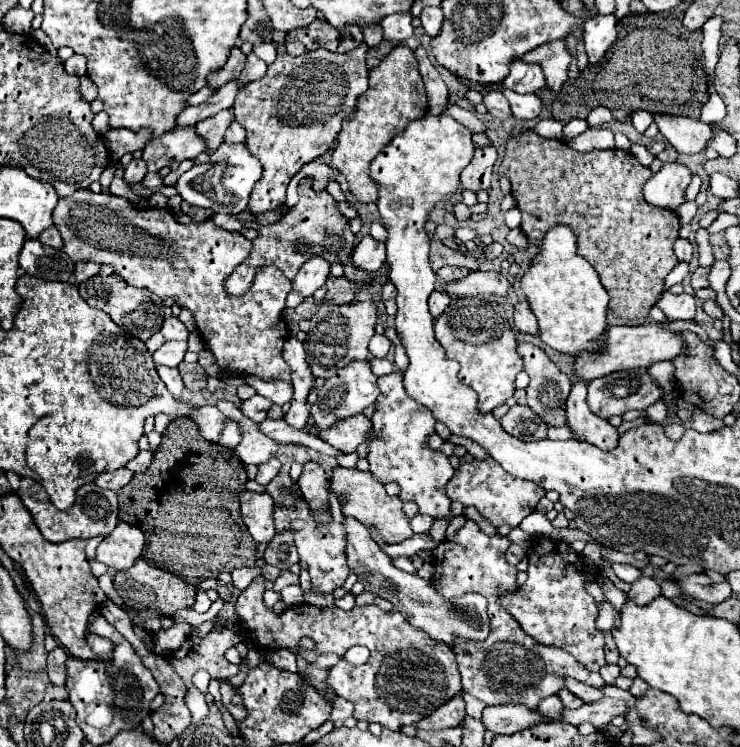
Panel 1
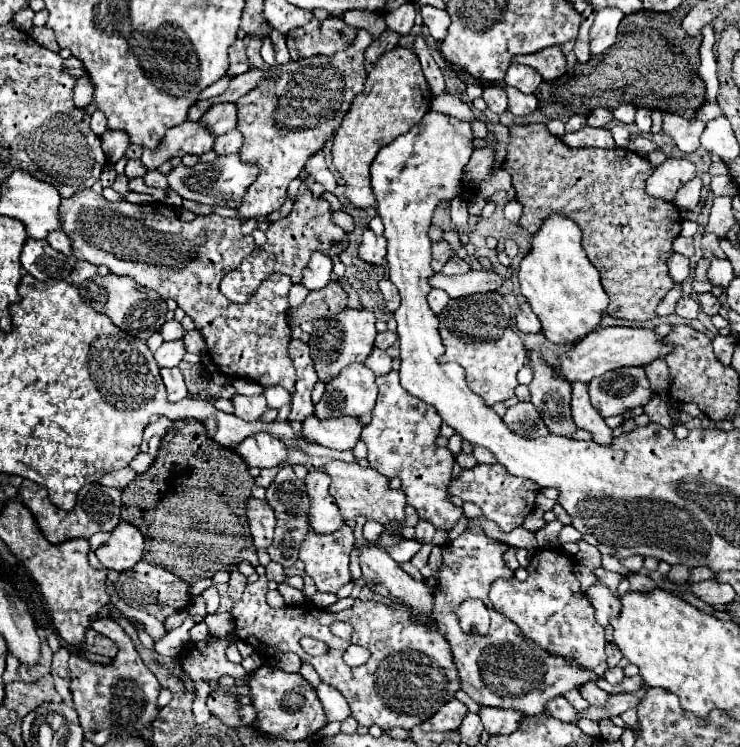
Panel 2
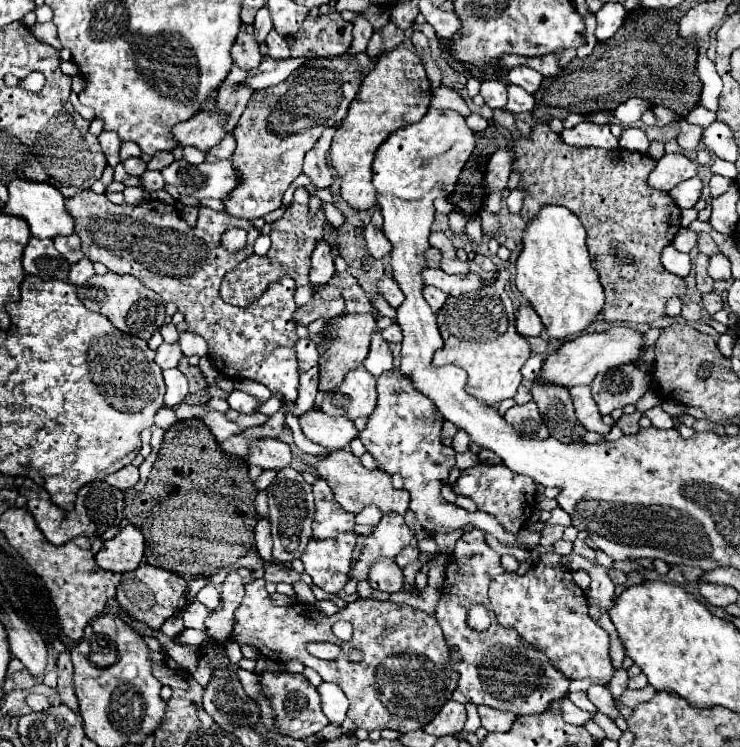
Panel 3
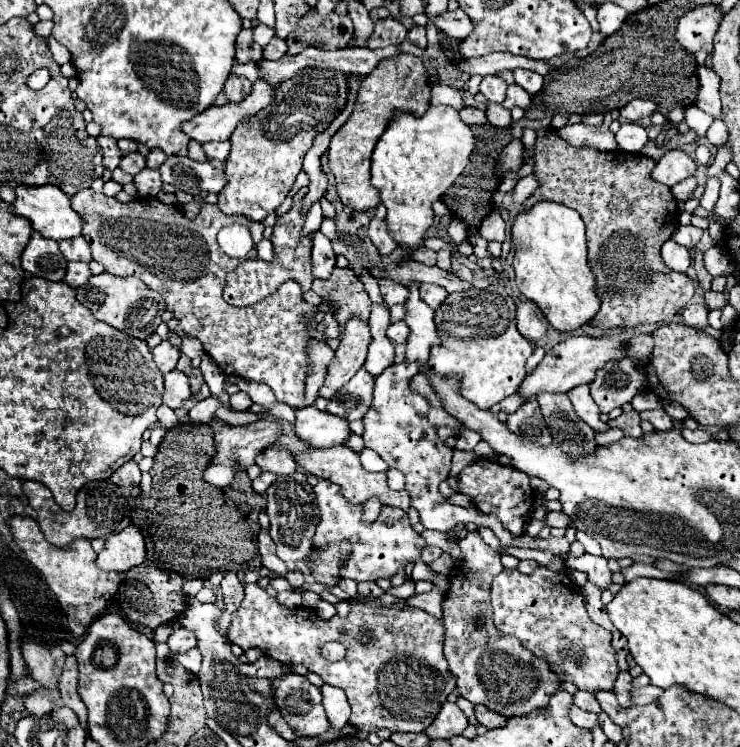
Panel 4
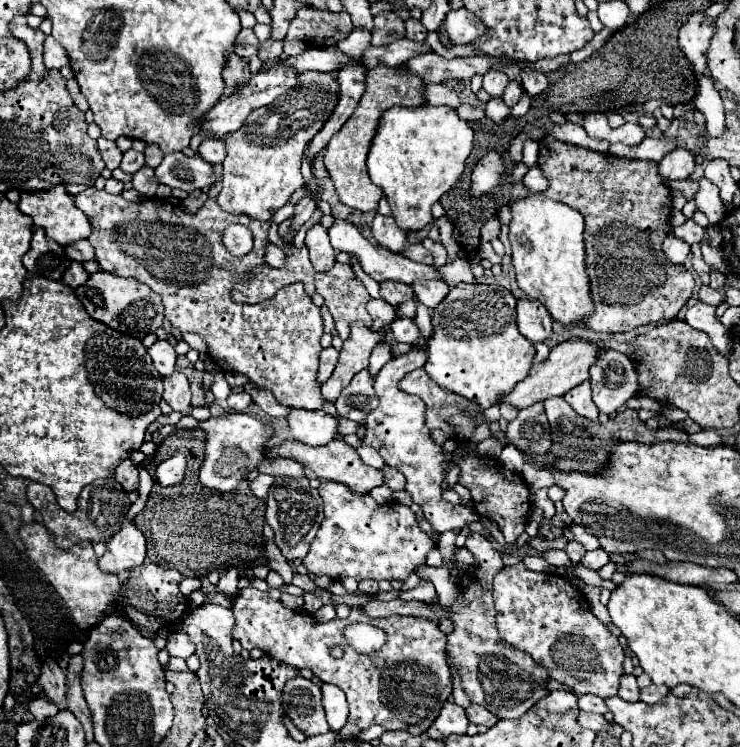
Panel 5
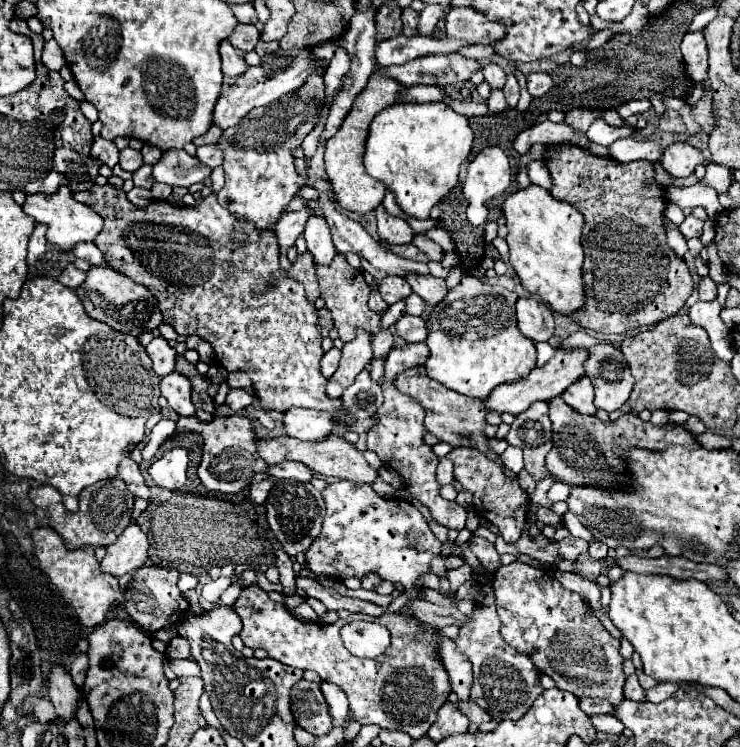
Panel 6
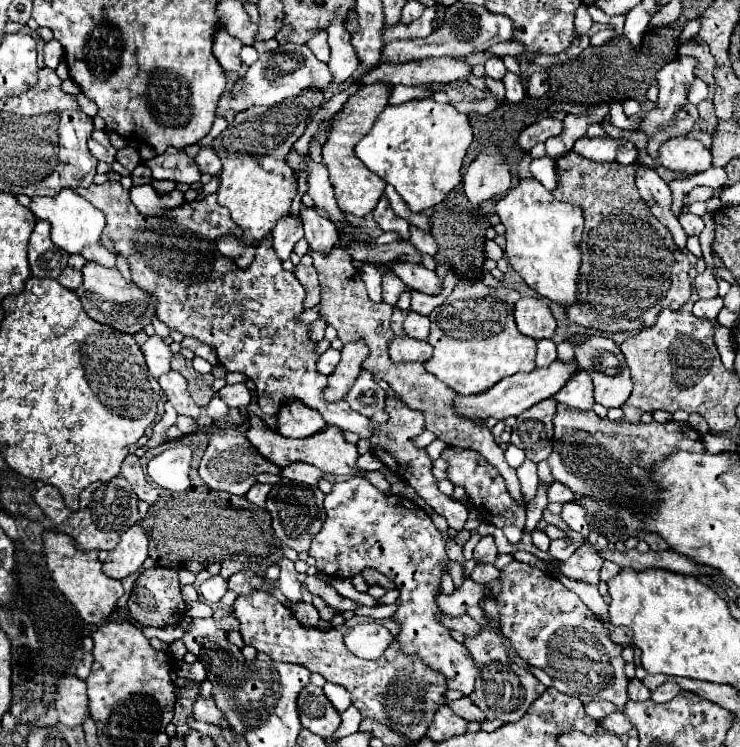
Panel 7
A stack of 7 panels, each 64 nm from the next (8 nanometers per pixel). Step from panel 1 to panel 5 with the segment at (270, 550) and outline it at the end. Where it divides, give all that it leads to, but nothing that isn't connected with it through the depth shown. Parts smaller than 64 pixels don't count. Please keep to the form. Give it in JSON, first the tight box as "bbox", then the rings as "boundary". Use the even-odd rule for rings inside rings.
{"bbox":[266,478,322,560],"boundary":[[[276,478],[268,496],[266,496],[266,522],[276,534],[276,546],[282,550],[286,560],[304,558],[310,550],[310,544],[320,528],[322,500],[316,488],[310,488],[308,478]]]}

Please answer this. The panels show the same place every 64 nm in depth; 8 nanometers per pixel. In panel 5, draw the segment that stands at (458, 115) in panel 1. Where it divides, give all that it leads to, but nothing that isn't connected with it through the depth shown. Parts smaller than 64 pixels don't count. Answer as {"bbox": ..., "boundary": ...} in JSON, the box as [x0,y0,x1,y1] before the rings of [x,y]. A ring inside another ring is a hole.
{"bbox":[424,84,460,108],"boundary":[[[434,84],[434,86],[426,86],[424,90],[424,100],[426,104],[432,104],[432,106],[440,106],[440,104],[448,104],[452,108],[460,106],[460,100],[458,100],[458,94],[450,88],[446,88],[444,84]]]}

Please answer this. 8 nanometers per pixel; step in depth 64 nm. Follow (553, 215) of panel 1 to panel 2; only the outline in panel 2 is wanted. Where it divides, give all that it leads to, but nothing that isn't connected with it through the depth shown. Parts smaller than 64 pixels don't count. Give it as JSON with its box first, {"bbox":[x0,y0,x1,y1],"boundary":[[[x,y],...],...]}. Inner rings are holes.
{"bbox":[504,124,682,322],"boundary":[[[514,124],[510,126],[510,144],[504,168],[510,172],[516,198],[524,206],[520,224],[530,234],[534,234],[540,228],[538,224],[542,224],[542,220],[550,212],[562,212],[582,228],[582,246],[588,254],[588,260],[600,272],[602,286],[610,298],[606,312],[612,318],[644,322],[654,320],[658,316],[658,304],[678,284],[668,274],[666,258],[672,254],[672,242],[680,234],[682,218],[680,210],[674,204],[668,204],[666,200],[656,200],[646,194],[644,182],[654,172],[650,160],[628,148],[568,148],[560,138],[552,136],[544,124]]]}

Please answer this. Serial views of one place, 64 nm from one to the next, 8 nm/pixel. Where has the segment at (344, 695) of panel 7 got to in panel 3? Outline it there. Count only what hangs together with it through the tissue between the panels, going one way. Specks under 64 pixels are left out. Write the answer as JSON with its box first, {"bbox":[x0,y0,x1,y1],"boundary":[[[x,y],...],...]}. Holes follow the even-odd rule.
{"bbox":[318,682,348,724],"boundary":[[[322,682],[318,686],[318,692],[322,698],[322,710],[324,710],[326,718],[332,724],[342,724],[346,720],[346,712],[348,712],[348,700],[346,700],[344,692],[336,684],[326,684],[326,682]]]}

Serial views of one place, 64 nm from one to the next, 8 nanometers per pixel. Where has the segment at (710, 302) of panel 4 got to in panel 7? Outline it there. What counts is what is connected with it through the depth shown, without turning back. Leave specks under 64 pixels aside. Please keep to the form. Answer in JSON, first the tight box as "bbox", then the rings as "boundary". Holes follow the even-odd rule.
{"bbox":[694,268,718,298],"boundary":[[[706,268],[702,274],[698,274],[694,278],[694,286],[700,294],[700,298],[716,298],[718,296],[718,286],[716,286],[716,278],[714,278],[714,268]]]}

